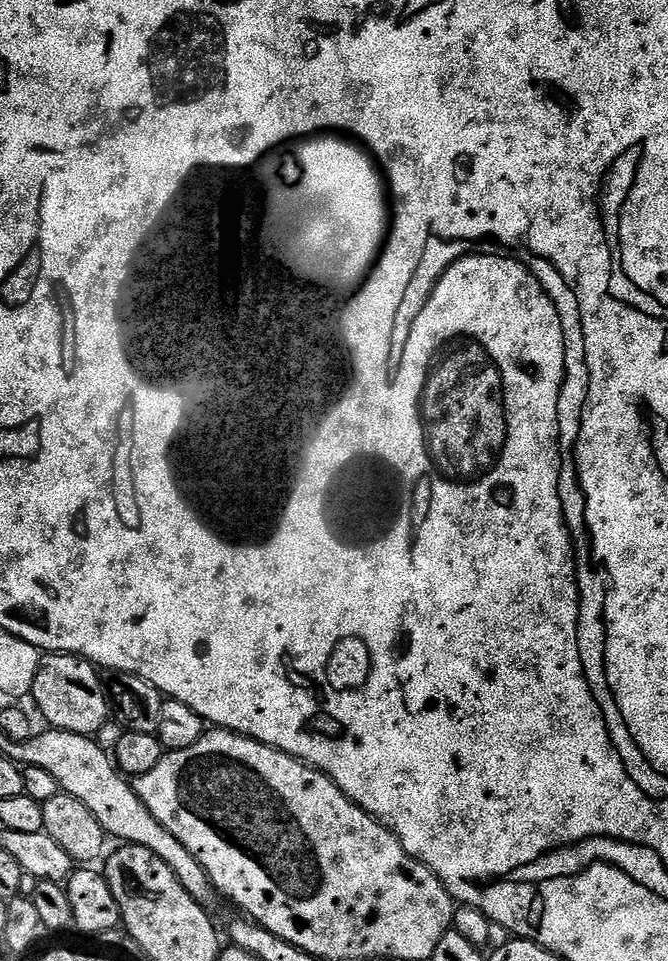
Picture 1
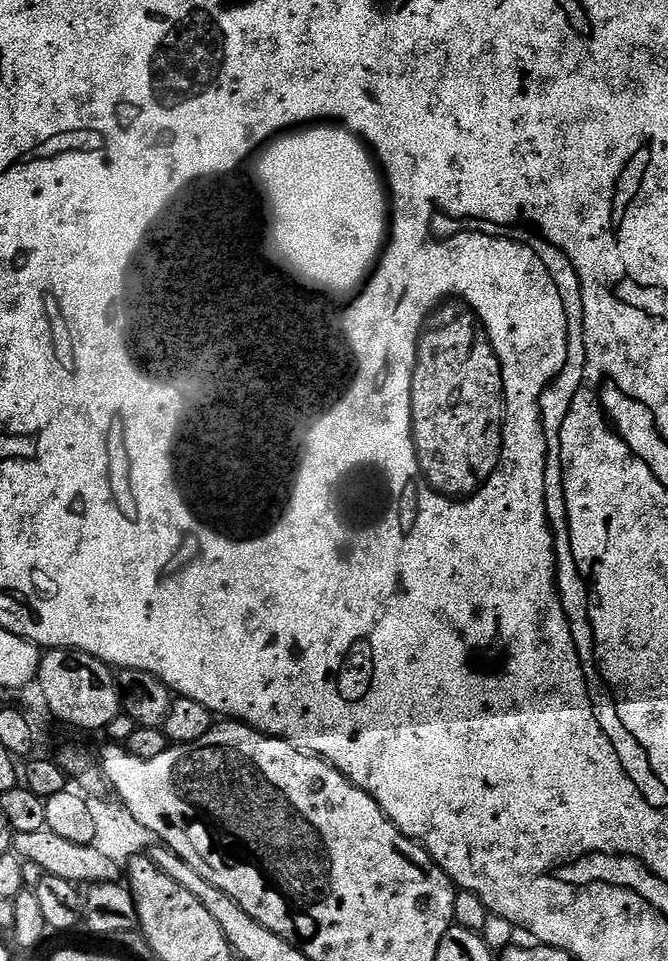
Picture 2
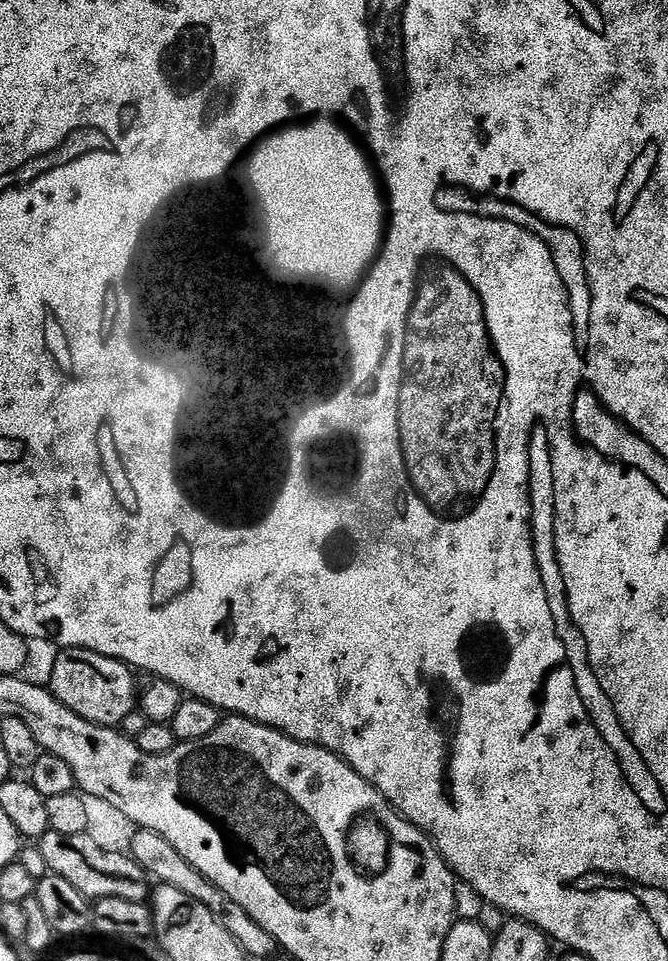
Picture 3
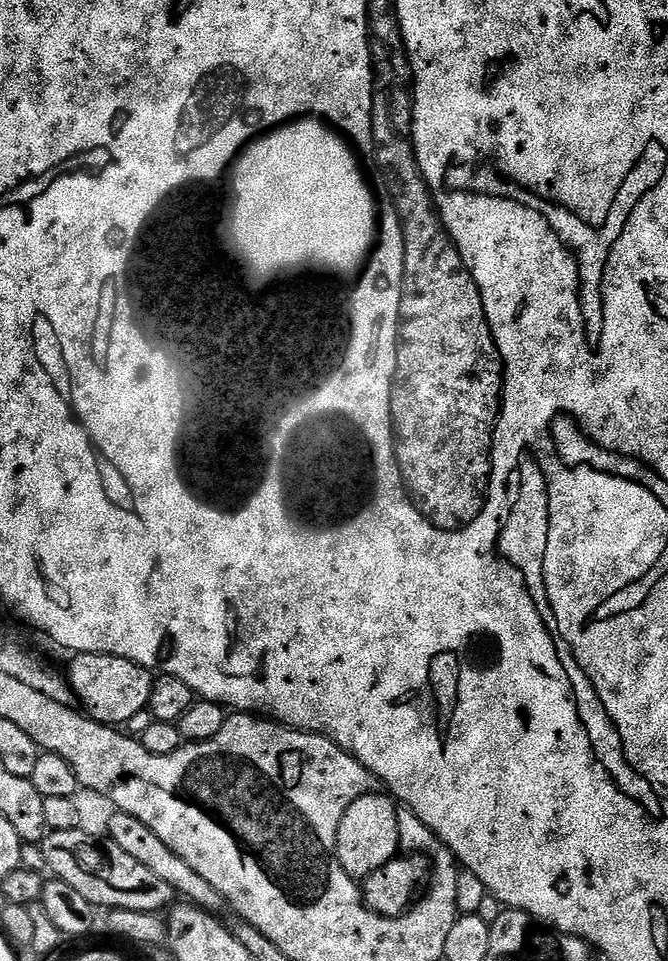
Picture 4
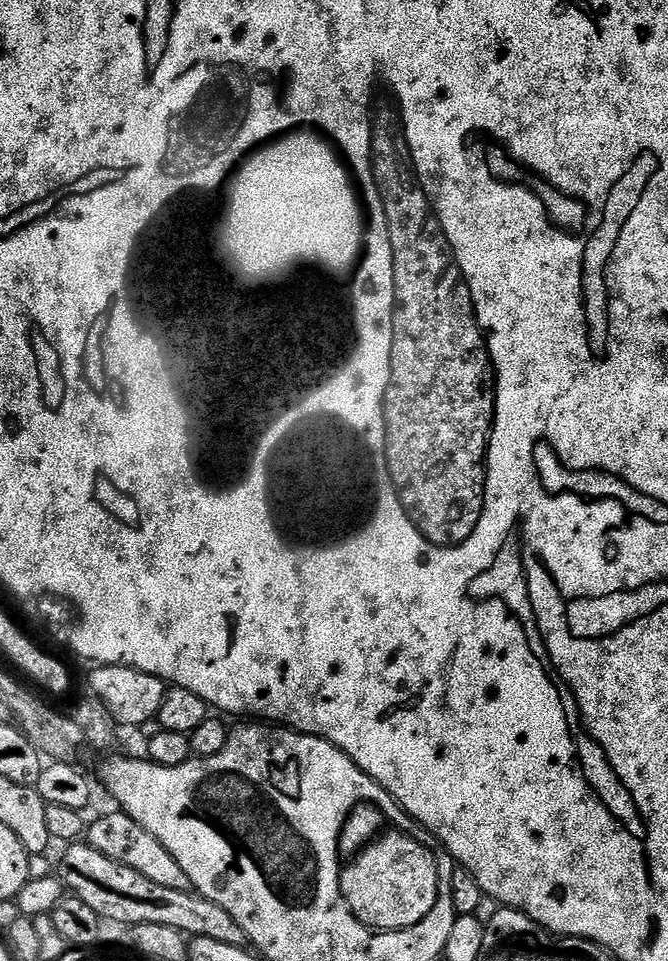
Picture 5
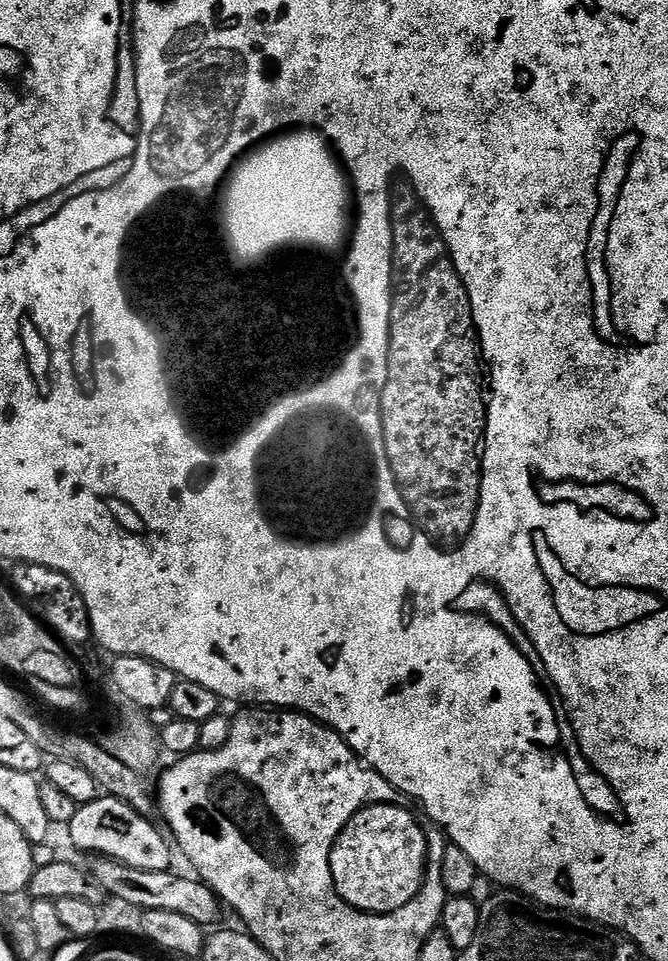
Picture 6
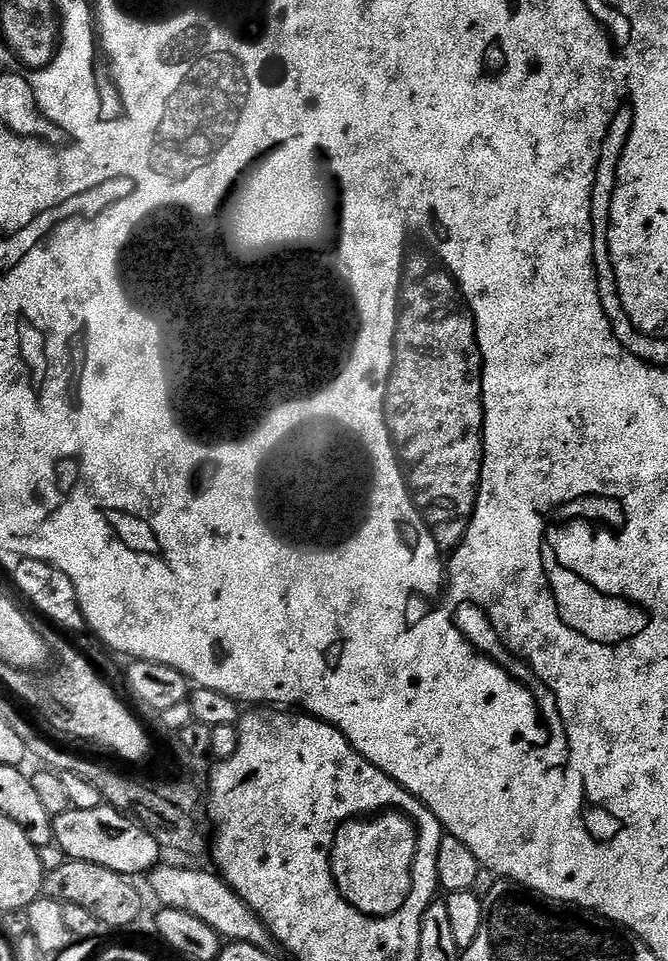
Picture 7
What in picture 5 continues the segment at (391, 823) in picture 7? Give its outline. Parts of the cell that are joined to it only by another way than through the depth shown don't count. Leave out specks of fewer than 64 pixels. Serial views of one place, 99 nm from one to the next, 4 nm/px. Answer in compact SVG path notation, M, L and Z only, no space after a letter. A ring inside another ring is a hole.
M398 830L381 833L368 845L364 846L348 863L341 869L340 888L347 904L360 921L367 925L384 920L400 920L406 918L411 923L416 923L426 916L434 908L434 902L440 894L440 864L436 850L418 840L416 837Z

